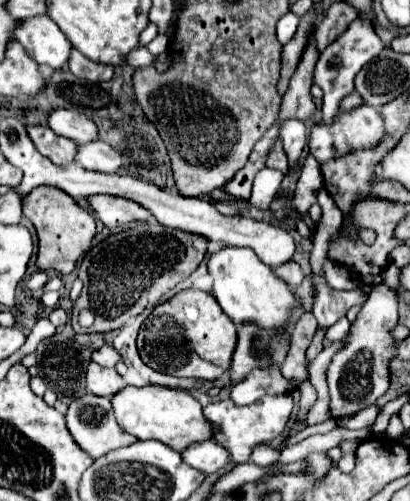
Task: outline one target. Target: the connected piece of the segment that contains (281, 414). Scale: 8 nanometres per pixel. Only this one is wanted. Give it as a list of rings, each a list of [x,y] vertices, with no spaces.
[[[291,394],[263,396],[261,400],[257,400],[249,406],[237,406],[237,404],[233,404],[233,400],[227,398],[227,400],[221,400],[221,402],[215,402],[215,404],[209,404],[207,408],[203,408],[207,420],[219,424],[219,430],[215,432],[215,442],[223,444],[231,452],[233,462],[249,462],[251,452],[257,444],[267,444],[273,438],[277,438],[285,430],[291,410],[293,410]]]

